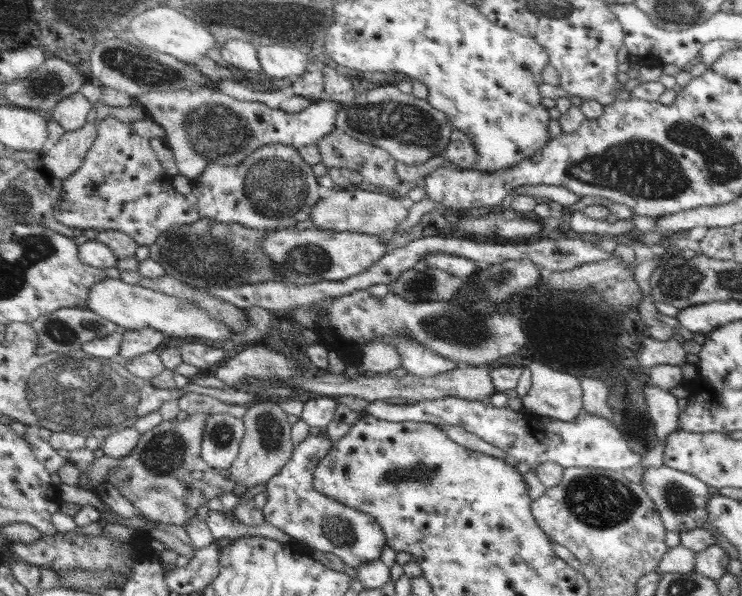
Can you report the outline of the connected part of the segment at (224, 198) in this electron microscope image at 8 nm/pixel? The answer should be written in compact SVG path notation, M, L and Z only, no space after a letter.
M274 144L263 146L242 164L226 167L224 164L213 163L206 170L203 178L194 182L194 194L200 200L197 206L201 218L210 218L218 222L244 224L246 227L262 231L274 232L278 229L294 228L298 222L311 219L313 210L320 198L318 178L293 145Z

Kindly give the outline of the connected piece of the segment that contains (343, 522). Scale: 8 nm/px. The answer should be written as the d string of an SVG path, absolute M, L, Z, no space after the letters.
M324 433L311 435L297 445L293 459L282 468L280 474L267 483L270 500L263 511L268 522L289 534L297 544L301 543L312 550L333 552L348 566L358 570L360 566L382 558L384 546L389 544L389 536L376 517L317 489L317 468L336 444Z

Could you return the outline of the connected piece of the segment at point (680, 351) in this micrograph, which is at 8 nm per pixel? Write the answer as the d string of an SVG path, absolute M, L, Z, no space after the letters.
M644 337L638 351L636 351L638 364L642 364L648 370L658 364L671 364L672 366L682 366L687 360L692 358L684 352L682 340L677 338L661 341L654 337Z

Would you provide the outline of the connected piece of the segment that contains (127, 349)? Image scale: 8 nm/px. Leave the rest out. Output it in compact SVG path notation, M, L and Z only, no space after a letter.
M150 326L142 329L127 329L122 345L122 361L158 350L167 334Z

